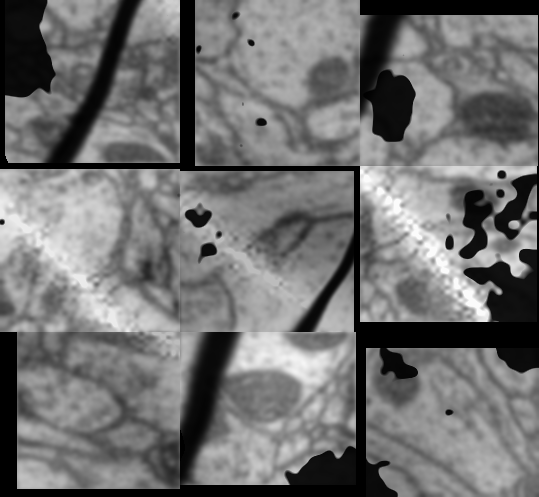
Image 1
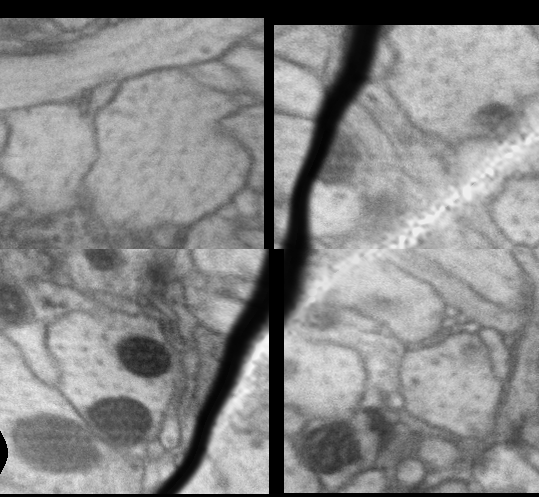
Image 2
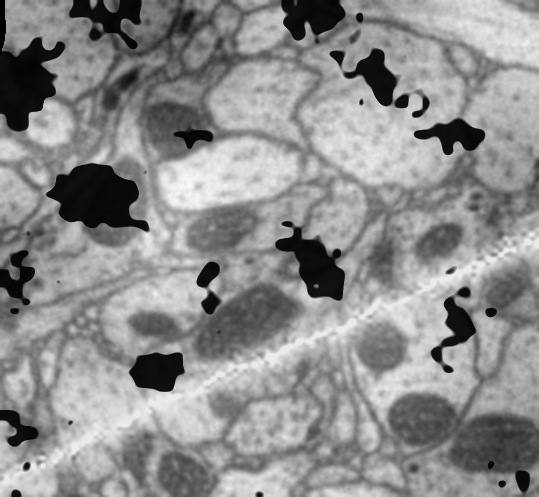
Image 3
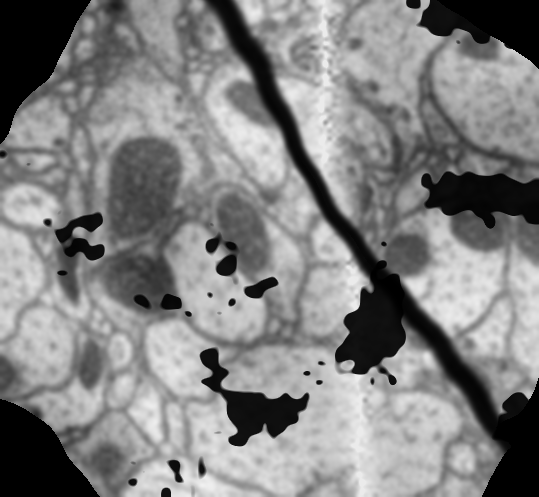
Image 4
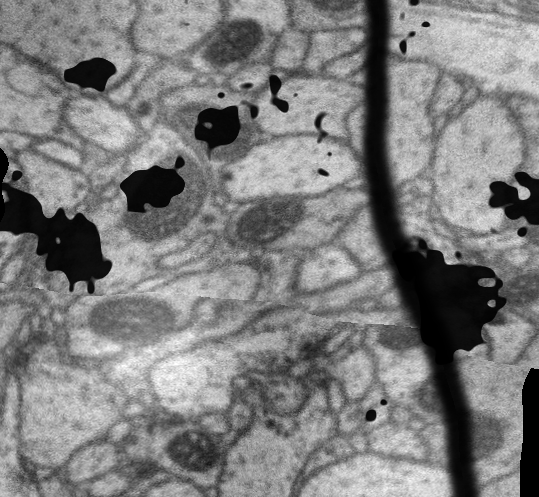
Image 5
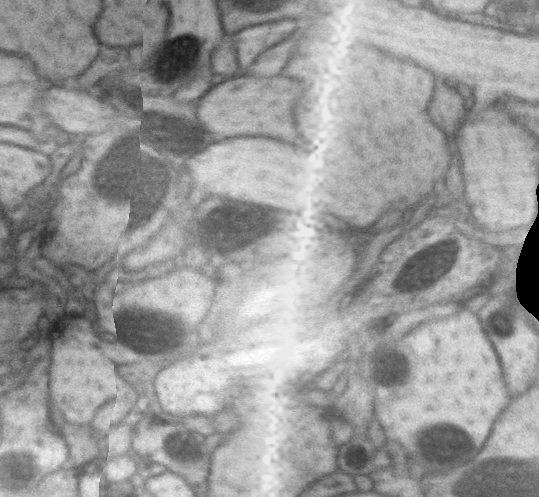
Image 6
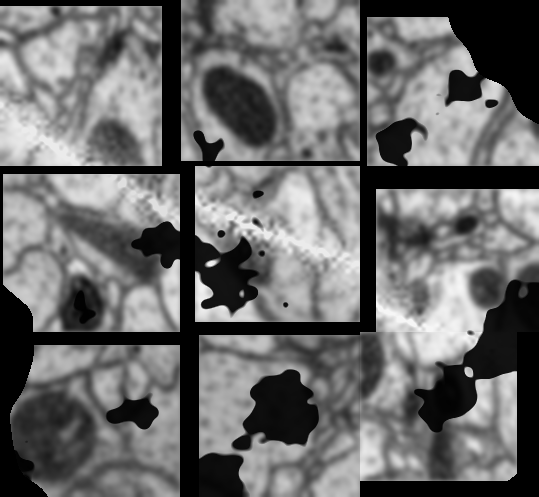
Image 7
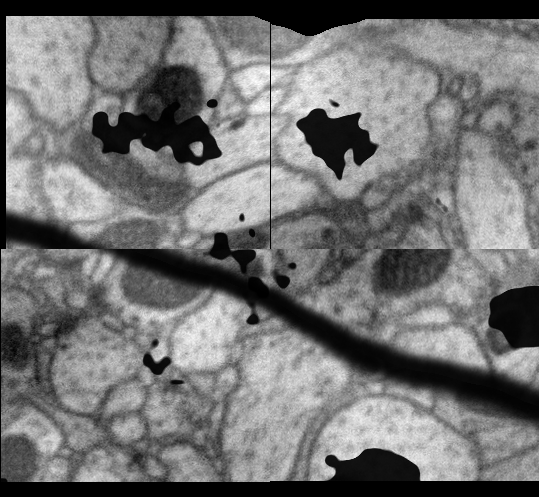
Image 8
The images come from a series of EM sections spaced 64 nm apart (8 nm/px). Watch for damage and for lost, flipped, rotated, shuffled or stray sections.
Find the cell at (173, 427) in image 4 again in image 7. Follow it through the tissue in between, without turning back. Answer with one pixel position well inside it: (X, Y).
(136, 379)

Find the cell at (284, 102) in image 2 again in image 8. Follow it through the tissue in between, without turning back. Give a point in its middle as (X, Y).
(249, 80)

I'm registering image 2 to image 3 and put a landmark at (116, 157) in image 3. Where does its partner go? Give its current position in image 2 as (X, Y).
(398, 189)

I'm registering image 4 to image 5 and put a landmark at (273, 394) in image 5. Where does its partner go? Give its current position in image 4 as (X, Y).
(355, 130)

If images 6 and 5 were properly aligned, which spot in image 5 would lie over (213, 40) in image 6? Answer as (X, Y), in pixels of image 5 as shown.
(278, 34)

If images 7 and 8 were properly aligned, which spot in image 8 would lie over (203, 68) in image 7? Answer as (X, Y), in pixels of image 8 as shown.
(116, 278)

